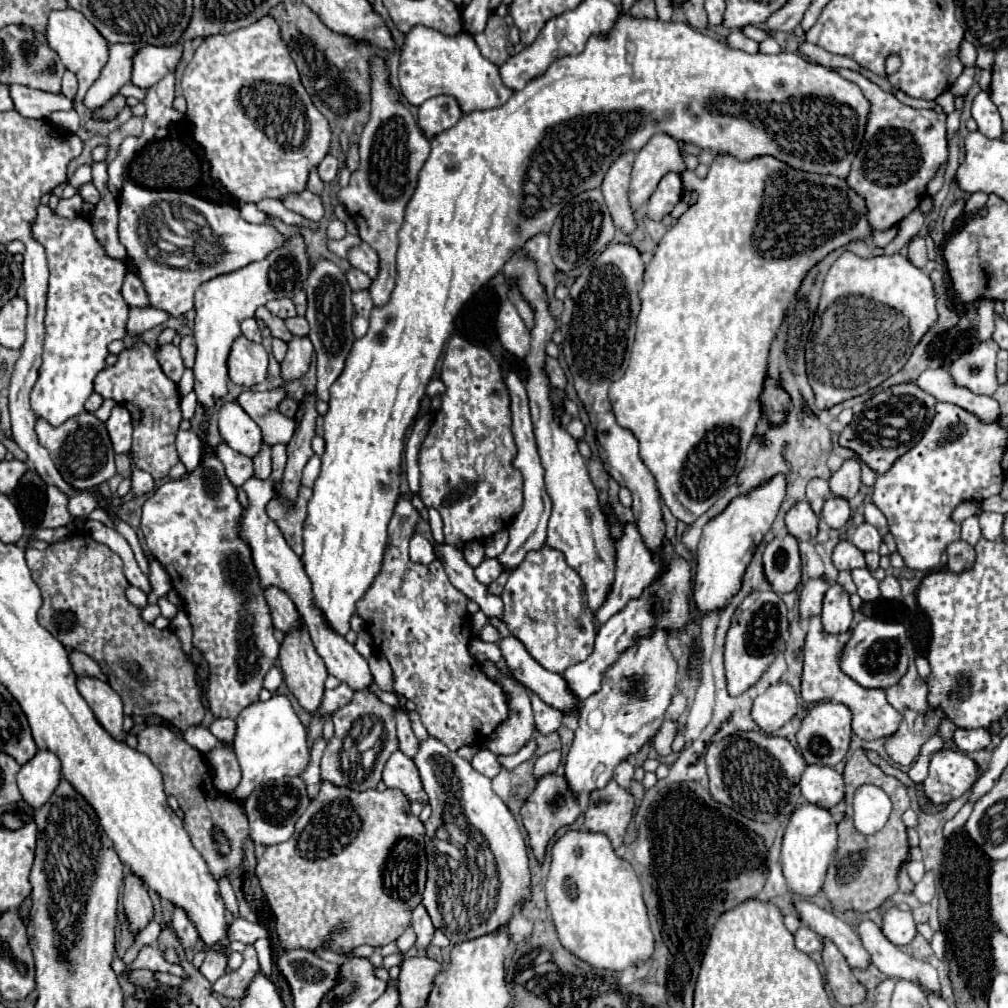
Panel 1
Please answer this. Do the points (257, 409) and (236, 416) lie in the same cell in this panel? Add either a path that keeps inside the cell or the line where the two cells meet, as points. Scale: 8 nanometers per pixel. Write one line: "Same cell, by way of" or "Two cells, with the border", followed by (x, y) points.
Two cells, with the border (236, 401), (259, 425), (264, 443)

